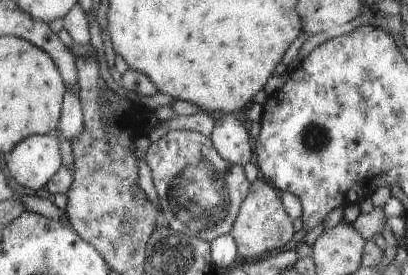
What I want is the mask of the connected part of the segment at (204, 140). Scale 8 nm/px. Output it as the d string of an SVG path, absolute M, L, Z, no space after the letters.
M169 130L150 143L142 157L150 169L158 206L170 229L209 243L231 230L239 203L246 199L250 186L245 169L222 159L209 136L192 130Z

